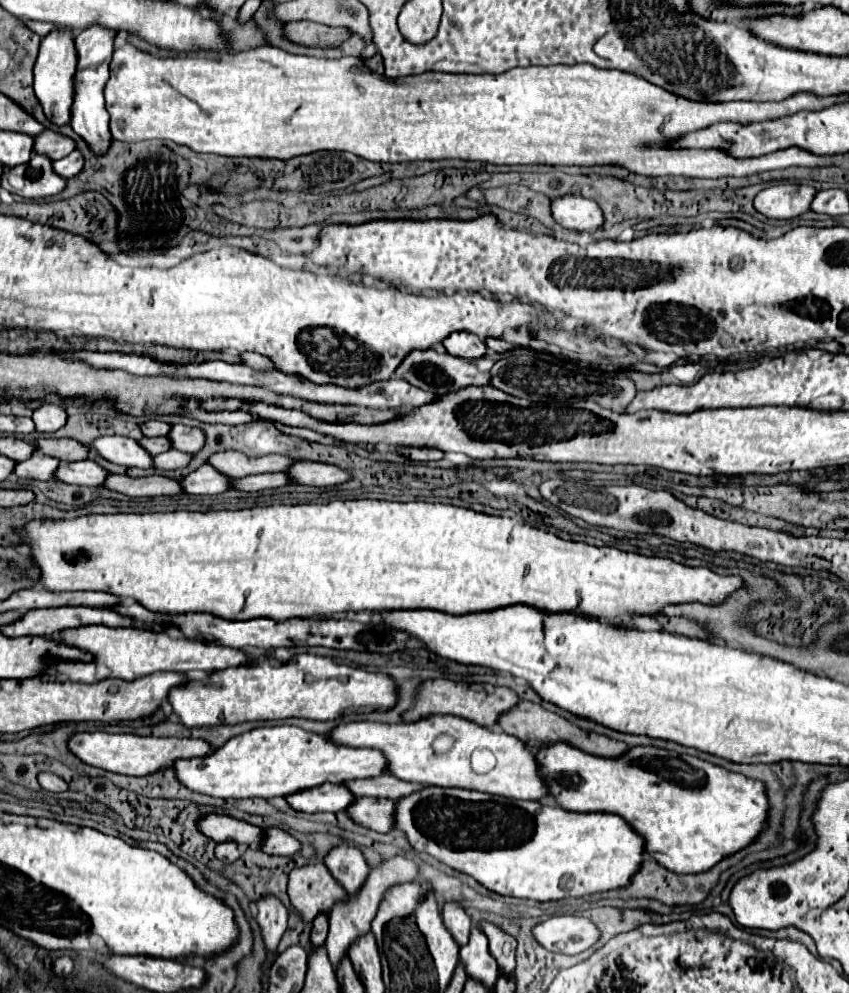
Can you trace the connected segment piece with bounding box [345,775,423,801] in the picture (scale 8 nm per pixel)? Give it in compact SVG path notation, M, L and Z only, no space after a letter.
M381 775L377 779L355 779L353 783L345 783L353 795L357 797L387 797L387 799L403 799L405 795L411 795L411 791L421 791L423 785L419 783L407 783L393 775Z

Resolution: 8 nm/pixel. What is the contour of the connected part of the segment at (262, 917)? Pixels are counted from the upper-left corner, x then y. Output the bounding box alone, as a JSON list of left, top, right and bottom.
[257,895,287,955]

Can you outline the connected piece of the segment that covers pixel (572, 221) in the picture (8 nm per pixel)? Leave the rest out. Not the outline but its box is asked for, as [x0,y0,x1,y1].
[551,195,605,231]

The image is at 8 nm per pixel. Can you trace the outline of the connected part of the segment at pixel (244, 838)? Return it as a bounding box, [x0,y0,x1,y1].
[197,813,263,845]

